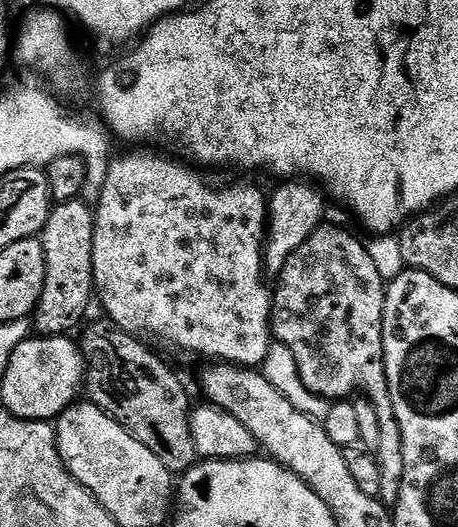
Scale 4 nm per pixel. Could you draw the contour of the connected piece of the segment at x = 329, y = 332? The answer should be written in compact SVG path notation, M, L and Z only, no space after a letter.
M327 222L320 226L304 244L297 246L297 250L291 255L289 262L285 262L285 266L278 272L276 280L279 281L273 284L273 295L271 298L271 334L278 343L284 344L289 350L293 350L293 358L297 358L301 382L305 382L305 386L313 394L324 396L326 400L332 402L343 402L356 394L362 394L377 410L377 422L380 424L377 430L381 433L381 438L373 451L381 466L381 494L378 499L382 500L387 509L394 509L401 494L401 482L405 478L405 454L401 446L401 426L397 426L397 414L393 414L393 398L389 398L389 382L387 381L385 362L383 361L383 297L385 295L385 279L383 280L382 274L379 273L378 262L371 257L370 250L353 233L346 232L343 228L334 228L330 222Z

